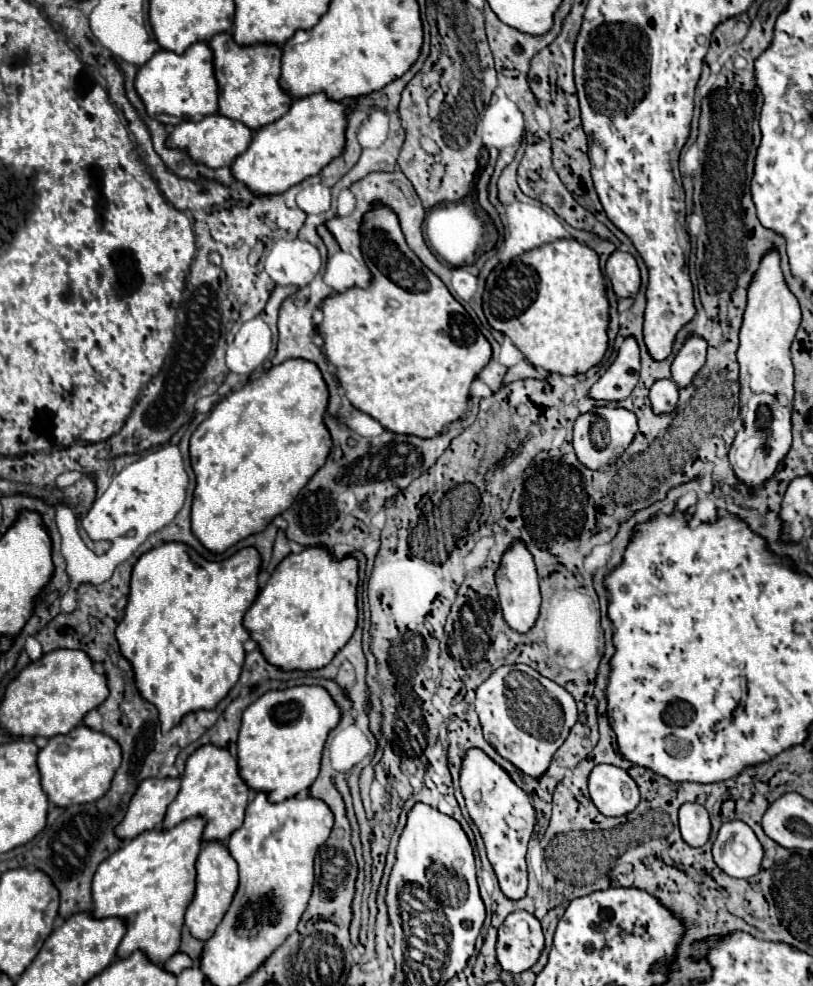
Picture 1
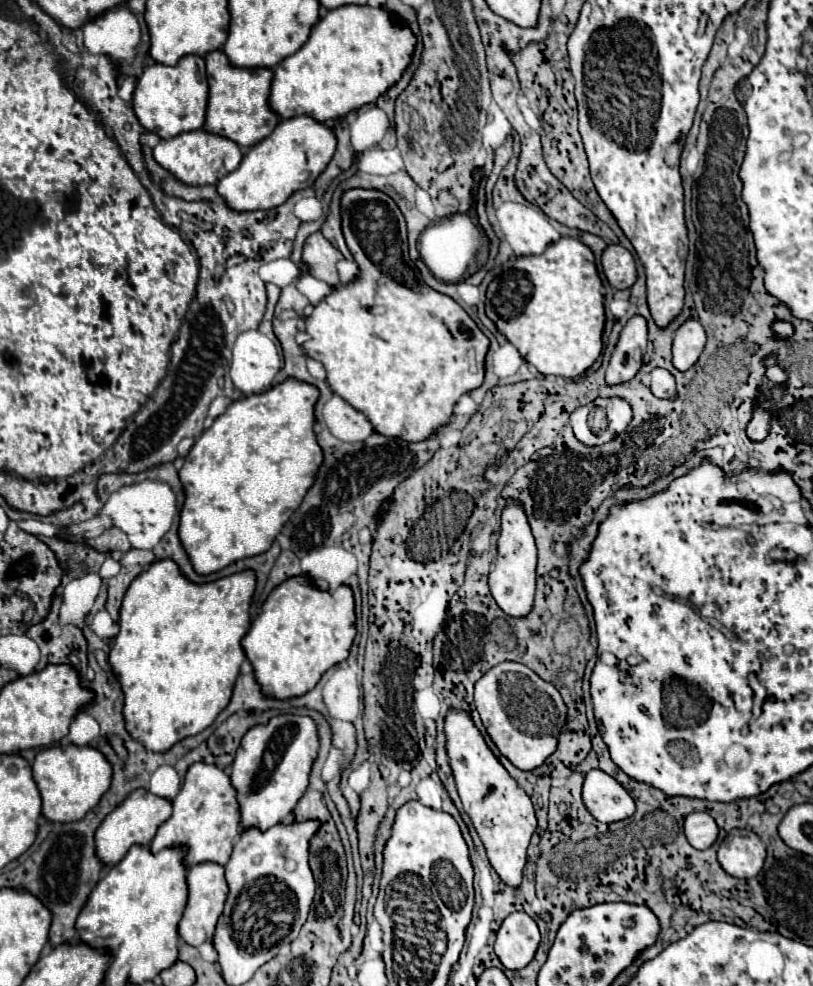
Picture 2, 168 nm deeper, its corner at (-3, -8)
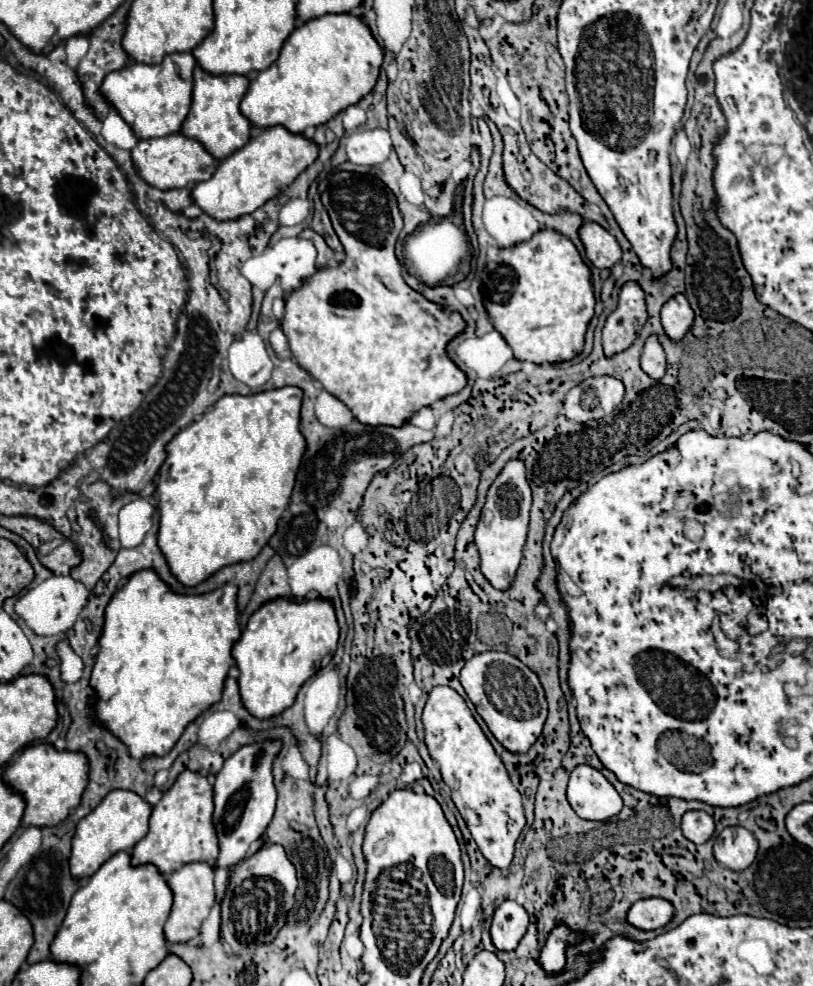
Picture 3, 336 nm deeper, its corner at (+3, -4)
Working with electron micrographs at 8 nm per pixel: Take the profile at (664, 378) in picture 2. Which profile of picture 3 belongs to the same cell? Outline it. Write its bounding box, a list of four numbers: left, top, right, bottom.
[640,335,666,379]

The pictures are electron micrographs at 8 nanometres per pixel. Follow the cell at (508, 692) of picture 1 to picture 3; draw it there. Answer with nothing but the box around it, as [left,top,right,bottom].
[460,651,548,753]

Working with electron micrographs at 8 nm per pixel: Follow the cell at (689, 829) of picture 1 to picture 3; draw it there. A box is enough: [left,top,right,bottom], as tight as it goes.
[682,811,714,843]

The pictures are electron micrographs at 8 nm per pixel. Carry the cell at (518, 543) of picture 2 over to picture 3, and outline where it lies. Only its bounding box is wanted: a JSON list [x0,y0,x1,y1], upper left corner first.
[474,459,532,589]

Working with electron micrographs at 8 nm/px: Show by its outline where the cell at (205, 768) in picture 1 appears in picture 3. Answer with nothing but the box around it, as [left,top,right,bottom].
[132,771,218,879]

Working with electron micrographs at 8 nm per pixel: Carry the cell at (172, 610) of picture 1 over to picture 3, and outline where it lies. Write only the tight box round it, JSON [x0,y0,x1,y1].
[90,569,240,759]

